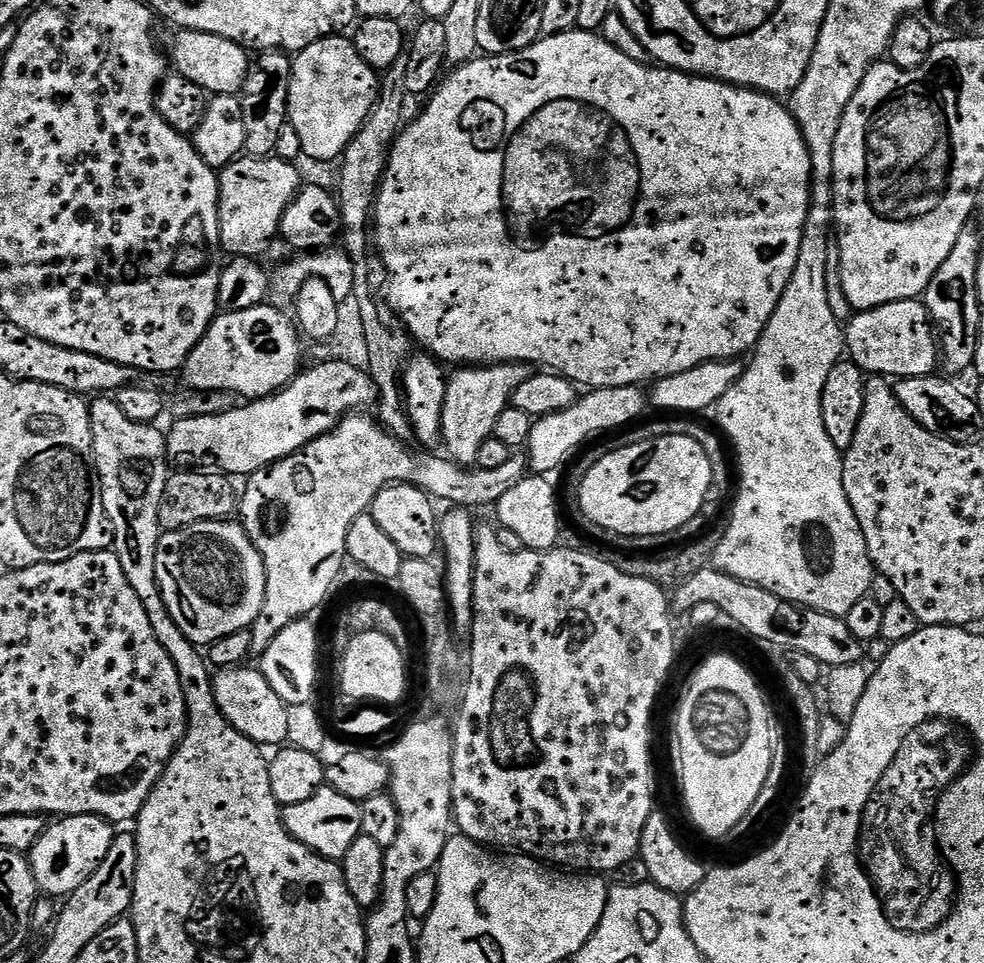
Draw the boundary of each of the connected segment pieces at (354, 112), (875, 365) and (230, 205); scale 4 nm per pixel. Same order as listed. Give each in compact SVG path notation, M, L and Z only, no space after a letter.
M347 35L327 36L306 50L295 53L290 78L290 102L288 103L288 123L298 133L302 150L307 159L339 161L344 155L346 146L358 134L366 122L380 95L381 77L376 69L366 66L358 54L355 43Z
M919 299L899 300L856 312L846 324L846 352L852 363L872 376L912 379L931 376L938 368L936 334Z
M245 154L219 173L220 246L229 257L263 257L263 252L278 240L282 218L302 187L296 167L290 160Z

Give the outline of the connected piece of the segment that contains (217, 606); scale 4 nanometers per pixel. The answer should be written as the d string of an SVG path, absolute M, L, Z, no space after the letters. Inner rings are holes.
M228 520L164 532L156 551L156 577L174 622L197 646L211 646L230 634L251 629L266 594L266 574L258 550L243 527Z

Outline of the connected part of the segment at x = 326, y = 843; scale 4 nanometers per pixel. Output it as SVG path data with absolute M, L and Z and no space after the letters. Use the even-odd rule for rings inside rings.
M327 786L319 788L314 798L306 798L306 802L298 802L298 806L284 808L284 828L298 842L302 842L327 860L343 861L344 855L354 846L354 842L364 832L364 809L357 801L346 798L346 794L338 794Z

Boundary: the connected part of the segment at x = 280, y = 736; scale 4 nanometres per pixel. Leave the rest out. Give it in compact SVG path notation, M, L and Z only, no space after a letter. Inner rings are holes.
M248 667L225 668L215 673L212 685L214 686L214 694L216 695L218 706L226 719L246 738L254 741L255 744L261 746L267 746L267 744L283 745L288 739L287 714L289 705L284 704L282 698L278 698L278 694L274 694L274 690L270 690L270 682L266 682L266 678L259 670L255 667Z

